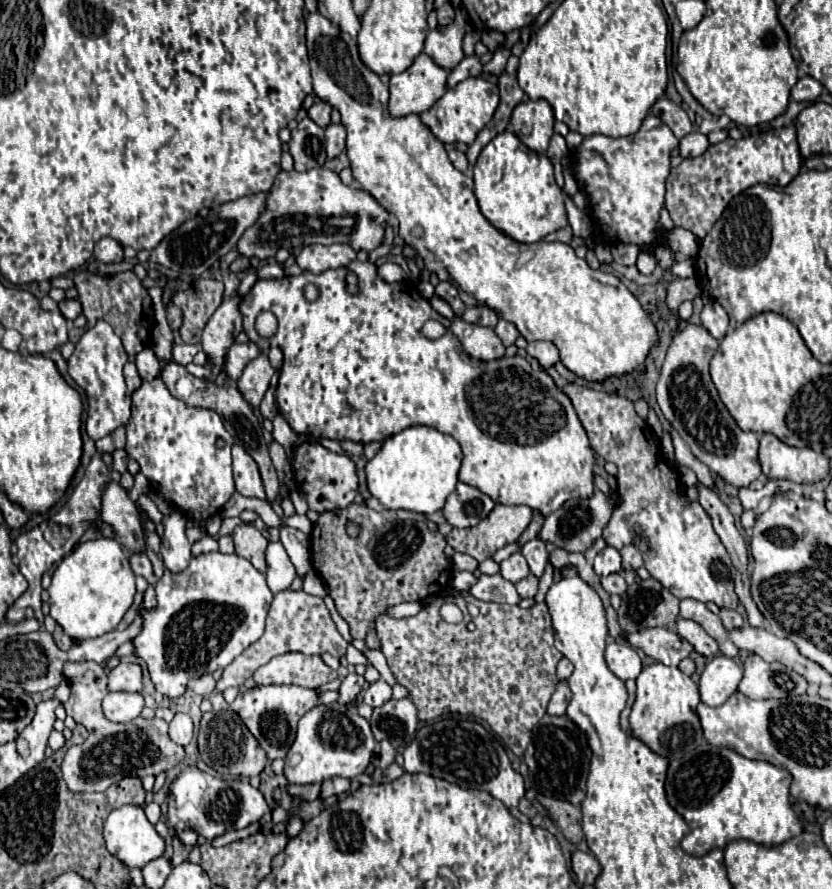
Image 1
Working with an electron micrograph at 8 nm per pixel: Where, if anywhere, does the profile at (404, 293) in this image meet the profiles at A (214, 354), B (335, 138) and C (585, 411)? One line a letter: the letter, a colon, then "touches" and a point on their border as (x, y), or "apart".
A: touches (239, 308)
B: apart
C: touches (579, 421)

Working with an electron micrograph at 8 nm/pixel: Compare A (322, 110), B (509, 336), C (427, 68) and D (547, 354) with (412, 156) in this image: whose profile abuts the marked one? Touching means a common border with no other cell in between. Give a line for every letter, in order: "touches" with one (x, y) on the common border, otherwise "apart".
A: touches (325, 101)
B: touches (511, 323)
C: touches (389, 110)
D: touches (549, 341)

